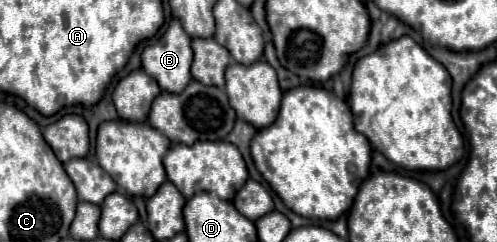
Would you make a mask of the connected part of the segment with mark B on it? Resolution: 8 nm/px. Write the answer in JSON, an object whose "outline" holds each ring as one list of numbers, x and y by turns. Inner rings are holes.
{"outline":[[172,19,168,31,161,39,148,45,142,53,142,69,158,79,162,91,182,91,190,83,192,73,192,47,190,37,182,31,182,23]]}

